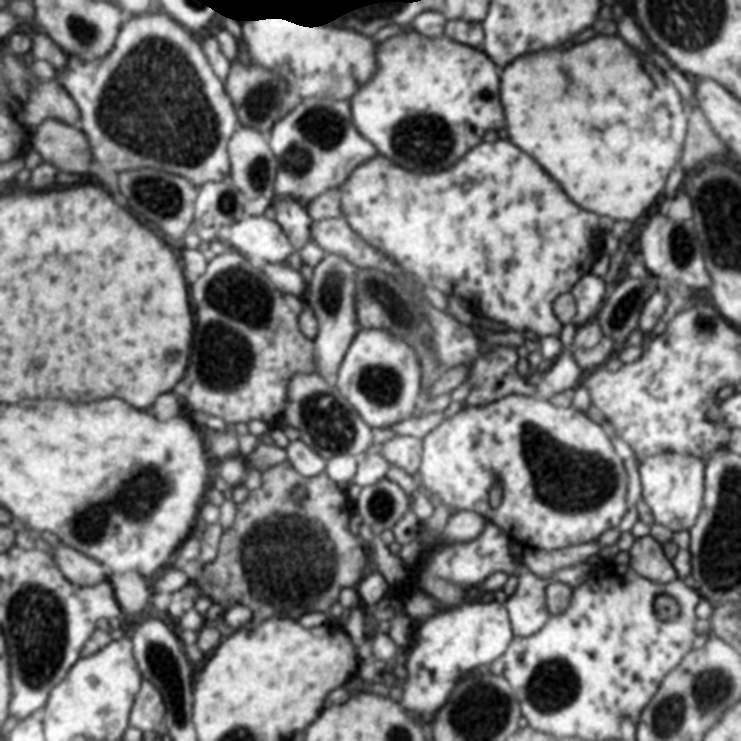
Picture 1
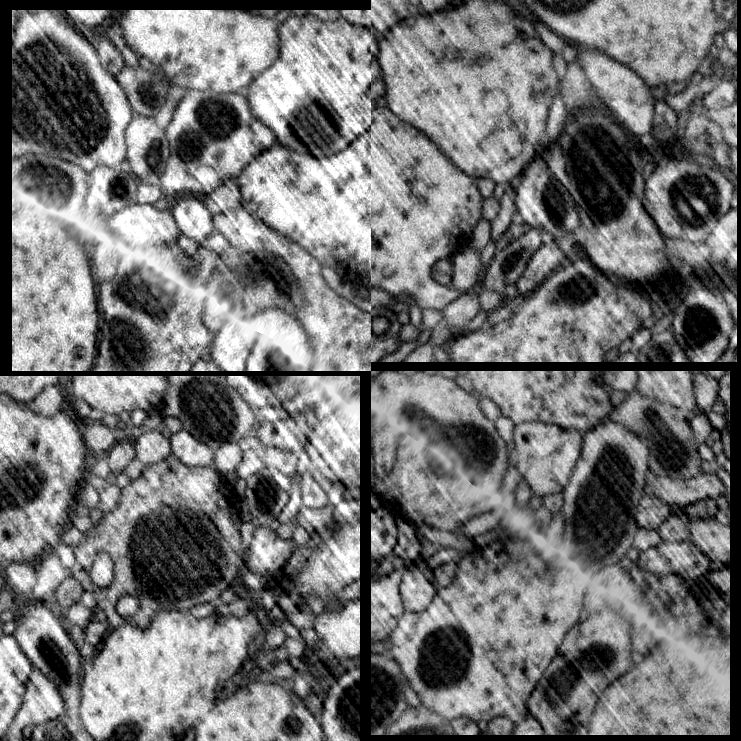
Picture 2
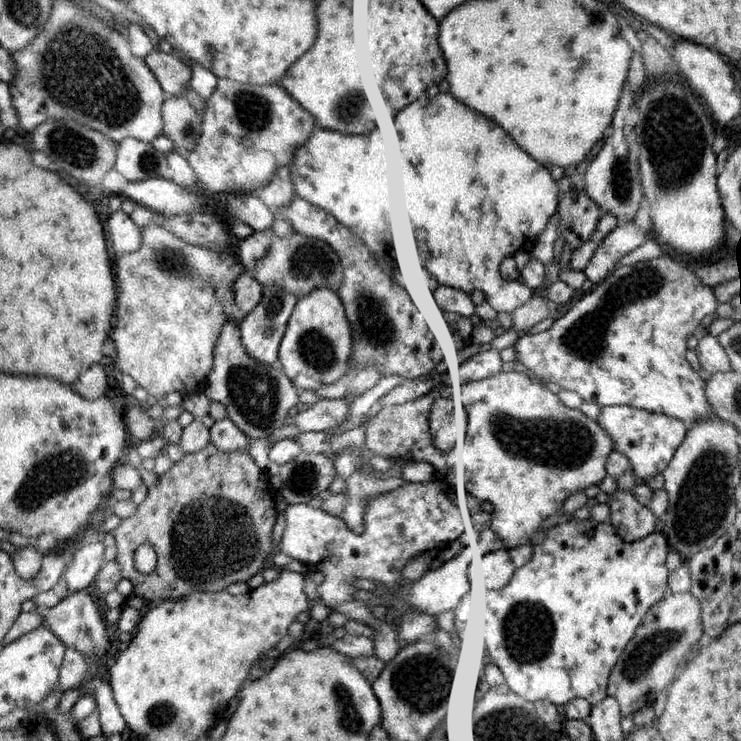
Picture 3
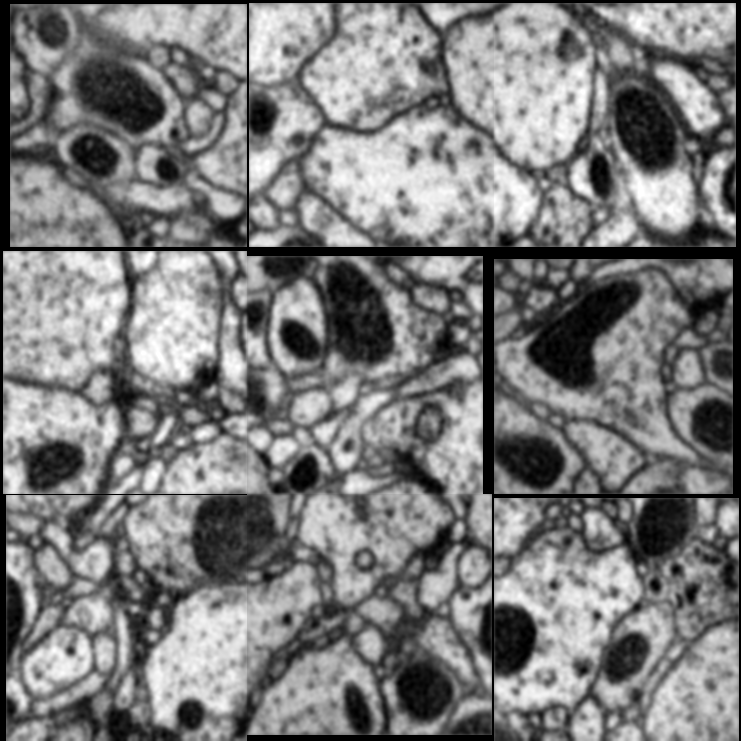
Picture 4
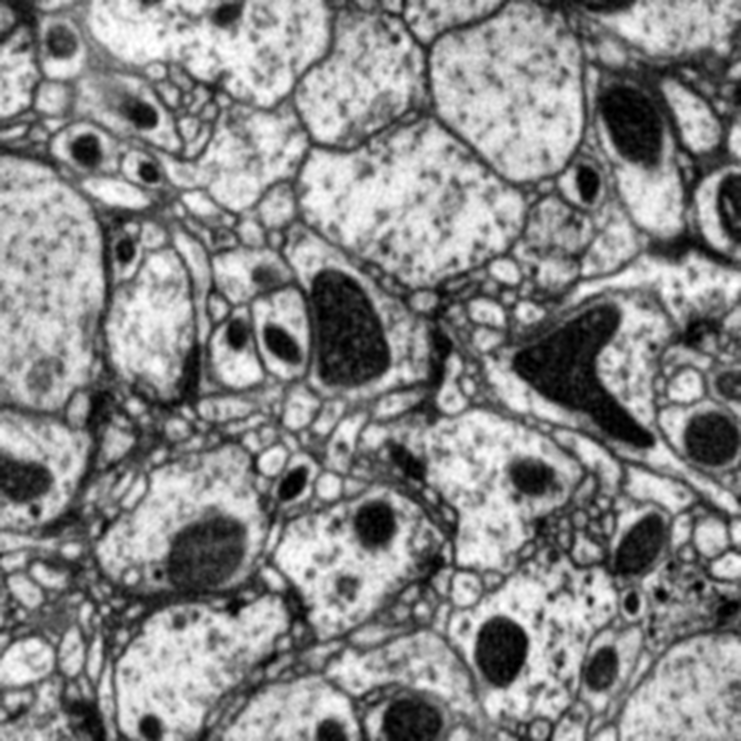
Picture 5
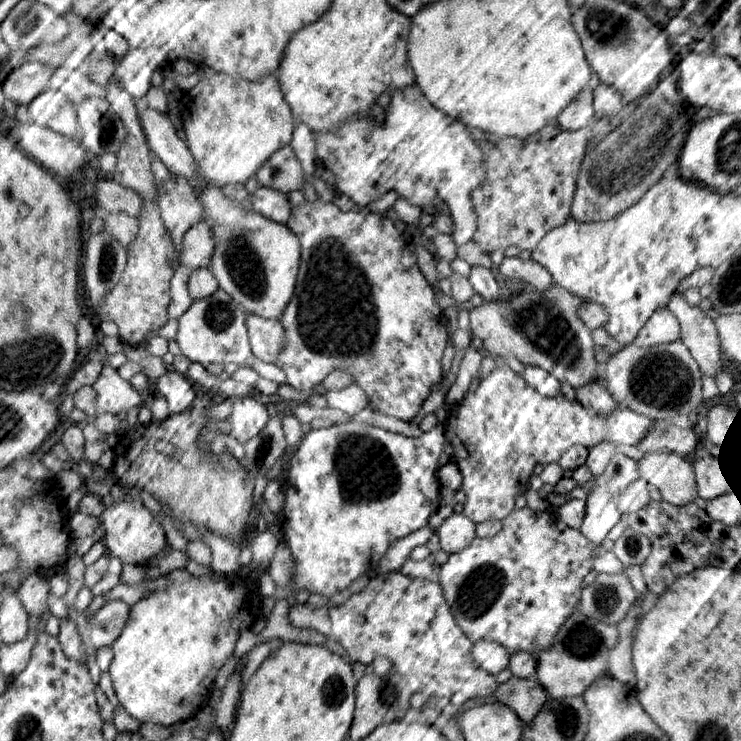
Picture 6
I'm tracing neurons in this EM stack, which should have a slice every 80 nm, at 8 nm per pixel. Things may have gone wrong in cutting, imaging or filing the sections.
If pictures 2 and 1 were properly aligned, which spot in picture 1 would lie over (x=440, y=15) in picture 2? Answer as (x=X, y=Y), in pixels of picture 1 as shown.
(x=564, y=50)

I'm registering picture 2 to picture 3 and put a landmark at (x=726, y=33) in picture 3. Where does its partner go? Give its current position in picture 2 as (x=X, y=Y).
(x=643, y=50)

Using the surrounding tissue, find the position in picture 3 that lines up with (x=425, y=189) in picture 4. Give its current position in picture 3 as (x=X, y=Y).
(x=433, y=186)

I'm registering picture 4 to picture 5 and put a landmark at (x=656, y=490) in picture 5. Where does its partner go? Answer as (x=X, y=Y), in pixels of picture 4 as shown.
(x=666, y=476)

